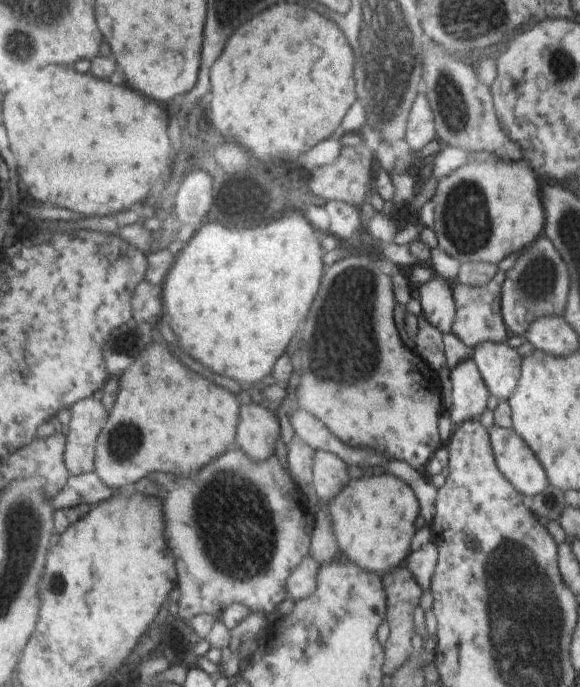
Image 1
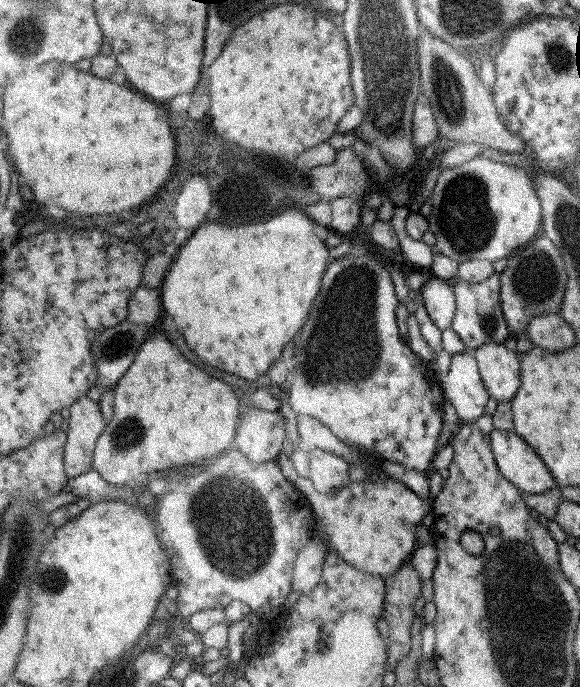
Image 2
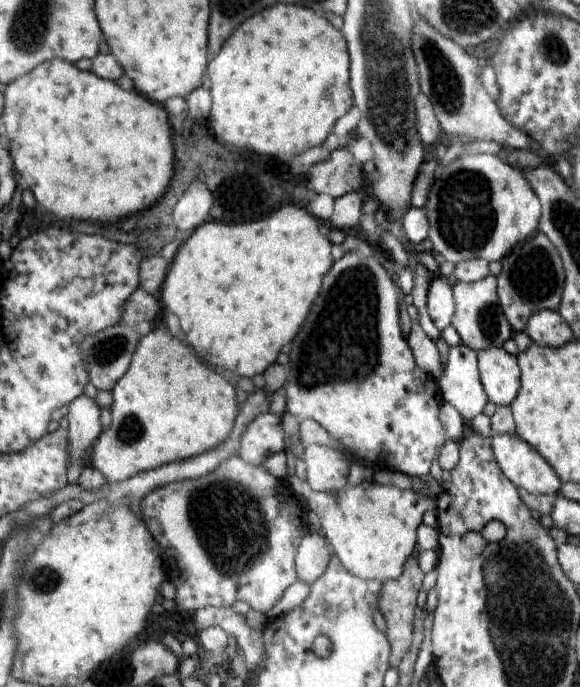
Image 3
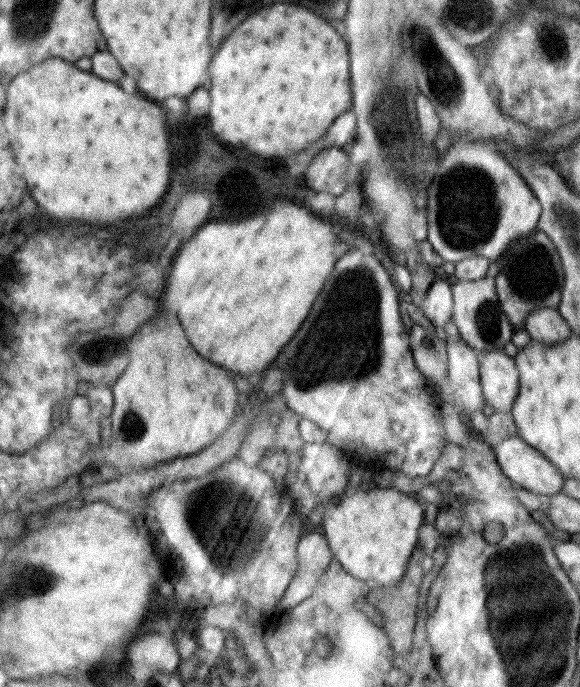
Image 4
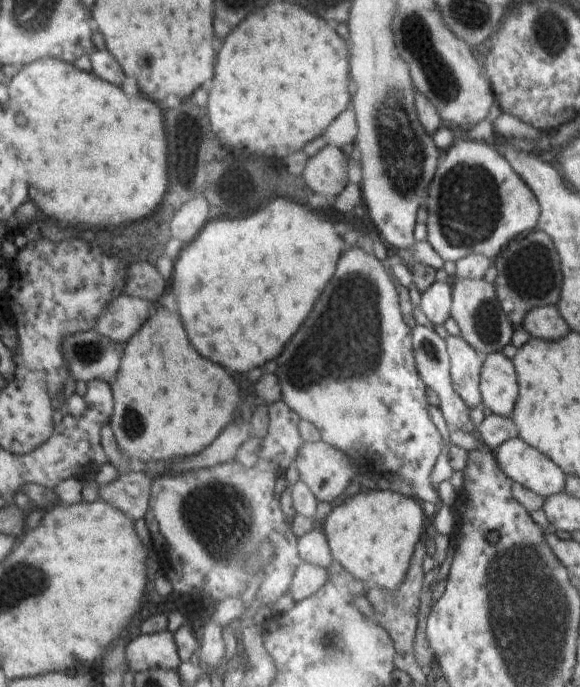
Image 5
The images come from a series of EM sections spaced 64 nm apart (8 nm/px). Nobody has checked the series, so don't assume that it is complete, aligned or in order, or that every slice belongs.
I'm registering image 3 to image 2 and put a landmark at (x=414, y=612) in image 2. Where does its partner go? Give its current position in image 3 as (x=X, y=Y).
(x=414, y=612)

